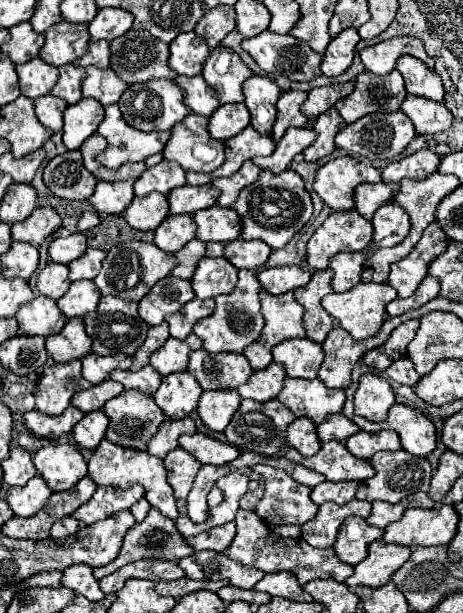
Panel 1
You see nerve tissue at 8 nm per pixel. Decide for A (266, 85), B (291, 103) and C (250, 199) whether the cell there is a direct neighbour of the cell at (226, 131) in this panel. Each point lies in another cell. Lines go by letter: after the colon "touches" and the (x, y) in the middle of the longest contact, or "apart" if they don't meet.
A: touches (248, 111)
B: apart
C: apart

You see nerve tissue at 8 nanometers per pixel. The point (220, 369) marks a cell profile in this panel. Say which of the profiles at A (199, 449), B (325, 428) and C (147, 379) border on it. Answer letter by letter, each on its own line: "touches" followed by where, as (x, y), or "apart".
A: apart
B: apart
C: apart

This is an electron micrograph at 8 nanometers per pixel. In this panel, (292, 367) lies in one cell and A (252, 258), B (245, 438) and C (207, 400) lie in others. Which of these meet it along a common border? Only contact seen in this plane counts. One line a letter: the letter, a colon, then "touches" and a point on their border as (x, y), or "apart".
A: apart
B: apart
C: apart

